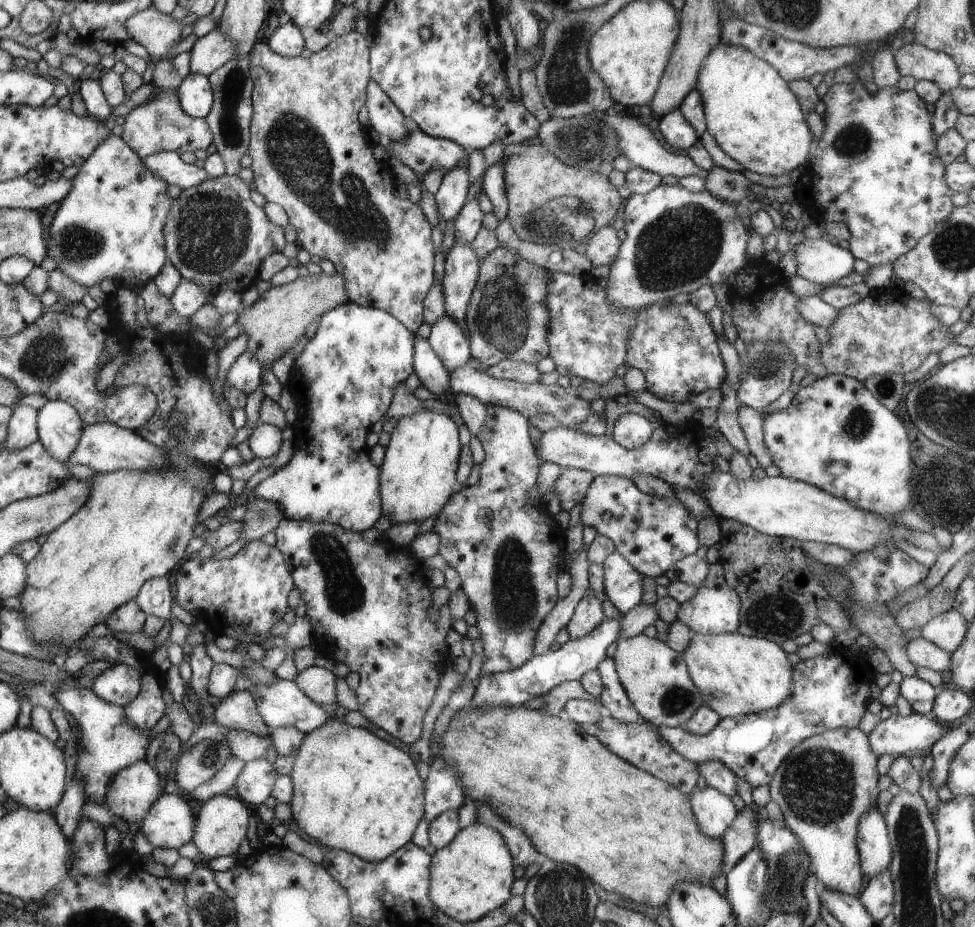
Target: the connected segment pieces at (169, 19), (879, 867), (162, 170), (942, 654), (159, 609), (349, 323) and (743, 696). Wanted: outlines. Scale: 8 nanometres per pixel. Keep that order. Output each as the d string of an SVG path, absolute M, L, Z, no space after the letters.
M151 7L127 21L127 32L150 54L150 62L147 62L148 66L142 76L143 83L152 84L154 68L168 59L174 47L183 40L182 24L172 16Z
M872 807L862 816L858 827L858 850L862 872L870 879L890 865L893 851L885 816L878 807Z
M173 151L156 152L140 160L156 177L163 178L168 186L175 185L183 190L199 186L211 178L204 168L184 162L178 153Z
M920 637L908 640L905 650L909 662L912 662L912 665L917 668L926 667L938 671L944 676L949 672L951 654L942 650L941 647L936 647Z
M168 576L147 580L140 588L134 602L139 604L147 616L151 614L158 618L171 620L174 617L170 612L172 604L174 604L174 596L172 596L172 586L170 586Z
M352 303L342 304L329 311L310 333L304 351L295 359L286 386L297 403L297 446L290 461L277 472L262 480L250 492L249 500L262 498L277 504L284 519L327 522L354 532L371 533L372 526L382 516L383 499L378 484L378 468L368 458L364 436L368 428L378 422L390 407L398 386L405 384L415 372L416 334L398 318L382 309L362 307Z
M692 632L692 643L683 653L691 680L703 694L703 705L714 710L720 719L751 715L784 705L792 697L795 689L795 667L776 642L764 638L748 637L740 632L723 633L720 635L702 635Z

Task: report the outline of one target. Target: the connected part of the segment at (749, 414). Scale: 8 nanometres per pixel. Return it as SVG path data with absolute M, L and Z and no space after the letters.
M740 405L738 407L738 422L744 431L748 444L750 444L750 455L756 457L761 468L766 469L772 466L773 459L768 448L766 448L762 434L763 418L761 412L749 406Z

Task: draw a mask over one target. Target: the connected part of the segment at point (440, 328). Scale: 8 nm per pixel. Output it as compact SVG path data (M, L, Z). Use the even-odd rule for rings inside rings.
M446 312L431 326L428 343L448 372L466 365L471 358L468 336L460 324Z

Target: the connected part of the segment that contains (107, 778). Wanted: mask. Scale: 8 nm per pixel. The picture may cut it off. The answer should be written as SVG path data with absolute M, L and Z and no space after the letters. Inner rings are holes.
M63 687L56 693L51 691L53 690L50 690L50 693L56 702L62 706L65 712L72 715L82 732L81 740L73 736L78 754L74 777L85 781L88 802L93 801L101 806L105 805L106 798L108 798L108 786L110 786L112 778L120 770L124 770L140 760L148 762L146 754L150 742L146 737L149 730L136 728L136 724L132 724L132 720L128 720L125 707L100 698L91 689L76 687L71 690ZM100 800L103 800L103 803L99 803Z

